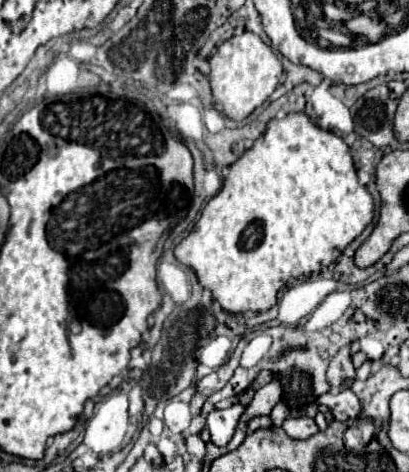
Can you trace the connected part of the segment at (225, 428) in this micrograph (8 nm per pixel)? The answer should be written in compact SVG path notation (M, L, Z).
M234 404L232 408L226 410L212 410L206 418L206 428L210 430L212 442L216 446L226 446L238 426L238 418L242 416L244 406L242 404Z

